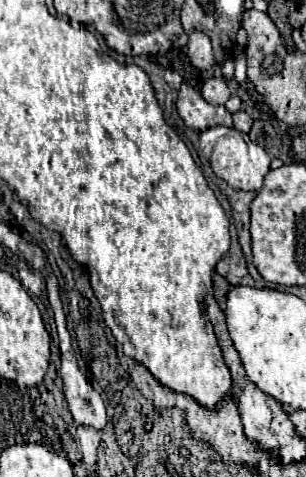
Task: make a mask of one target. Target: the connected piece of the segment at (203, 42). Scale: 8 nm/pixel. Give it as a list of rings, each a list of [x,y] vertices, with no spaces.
[[[195,31],[189,35],[189,45],[187,45],[187,57],[197,69],[211,69],[215,59],[213,59],[213,47],[207,35],[201,31]]]

